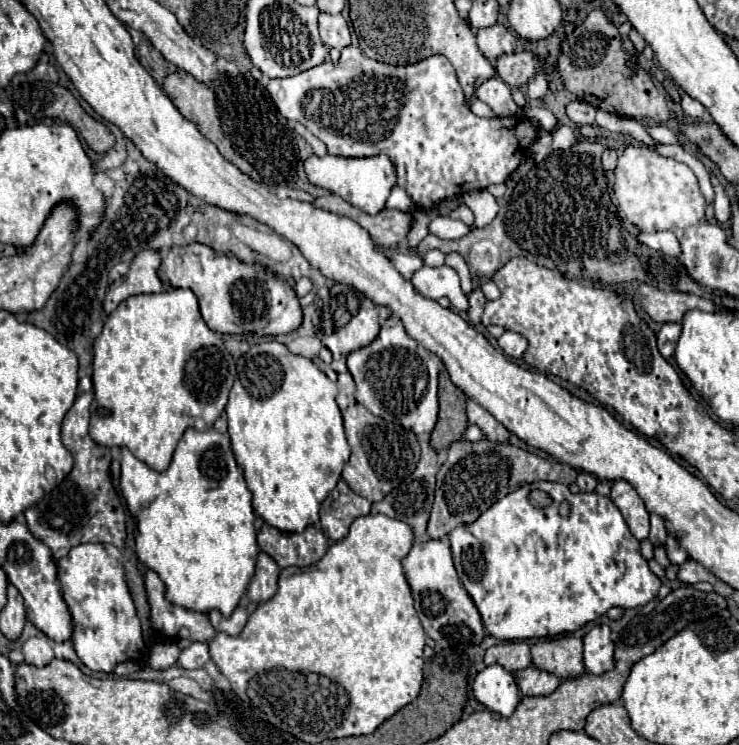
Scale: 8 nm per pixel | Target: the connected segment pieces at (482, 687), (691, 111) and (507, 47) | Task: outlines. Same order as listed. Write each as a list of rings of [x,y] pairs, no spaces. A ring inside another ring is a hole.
[[[491,665],[479,671],[473,683],[473,695],[489,711],[495,711],[503,717],[513,715],[521,701],[515,677],[501,665]]]
[[[685,93],[681,95],[681,107],[683,107],[685,115],[691,117],[691,119],[699,119],[705,113],[705,107],[701,103],[697,103],[697,99],[693,99],[693,97],[685,95]]]
[[[501,23],[477,31],[477,45],[481,53],[493,63],[503,53],[513,53],[517,45],[517,35]]]

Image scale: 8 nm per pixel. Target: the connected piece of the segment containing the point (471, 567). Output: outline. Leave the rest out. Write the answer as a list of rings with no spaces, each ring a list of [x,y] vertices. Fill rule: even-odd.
[[[537,481],[523,485],[519,491],[509,493],[505,499],[491,505],[475,523],[453,529],[449,539],[461,583],[477,605],[483,627],[499,641],[523,641],[573,633],[589,621],[605,615],[611,607],[633,609],[647,605],[661,587],[659,577],[651,573],[639,551],[639,541],[629,531],[617,505],[595,491],[571,493],[563,483]],[[533,489],[545,491],[551,497],[551,505],[531,505],[529,493]],[[563,501],[571,505],[567,517],[559,515],[559,505]]]

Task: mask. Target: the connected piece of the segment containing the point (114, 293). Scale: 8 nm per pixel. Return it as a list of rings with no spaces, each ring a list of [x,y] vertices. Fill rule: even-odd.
[[[141,251],[133,261],[131,269],[125,277],[115,281],[103,299],[103,315],[109,315],[121,301],[141,293],[159,293],[163,291],[163,283],[157,275],[161,265],[161,255],[157,251]]]

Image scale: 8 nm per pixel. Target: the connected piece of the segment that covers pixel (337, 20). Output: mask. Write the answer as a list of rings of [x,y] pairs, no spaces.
[[[321,13],[319,15],[319,33],[321,33],[321,41],[327,47],[343,49],[343,47],[351,45],[351,31],[349,31],[349,25],[343,19],[343,15]]]

